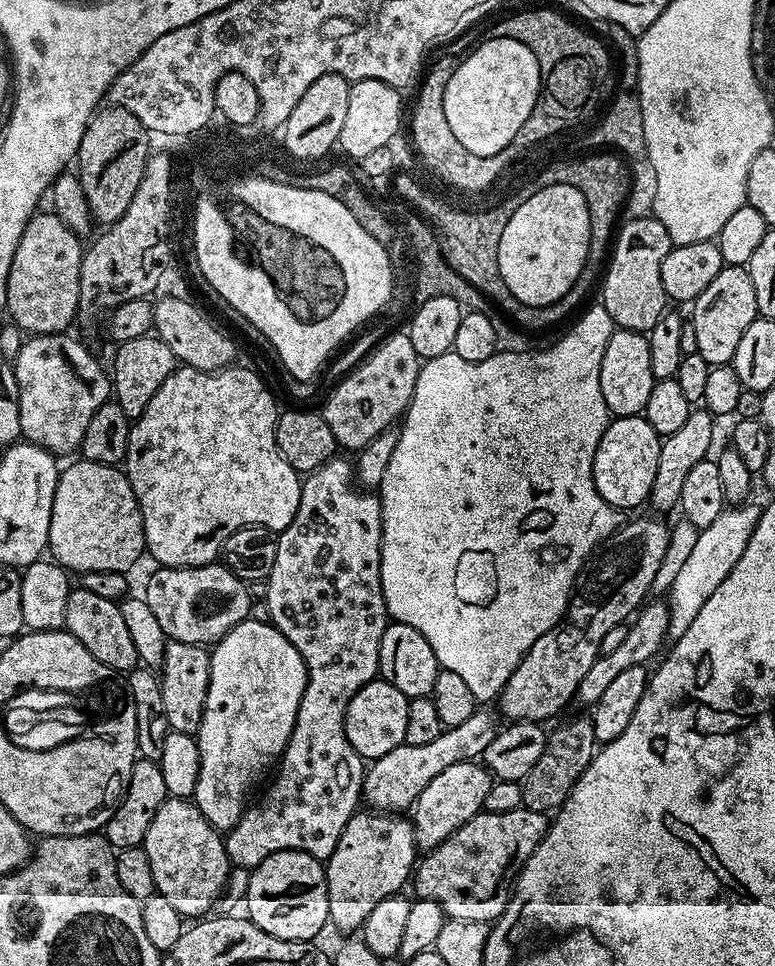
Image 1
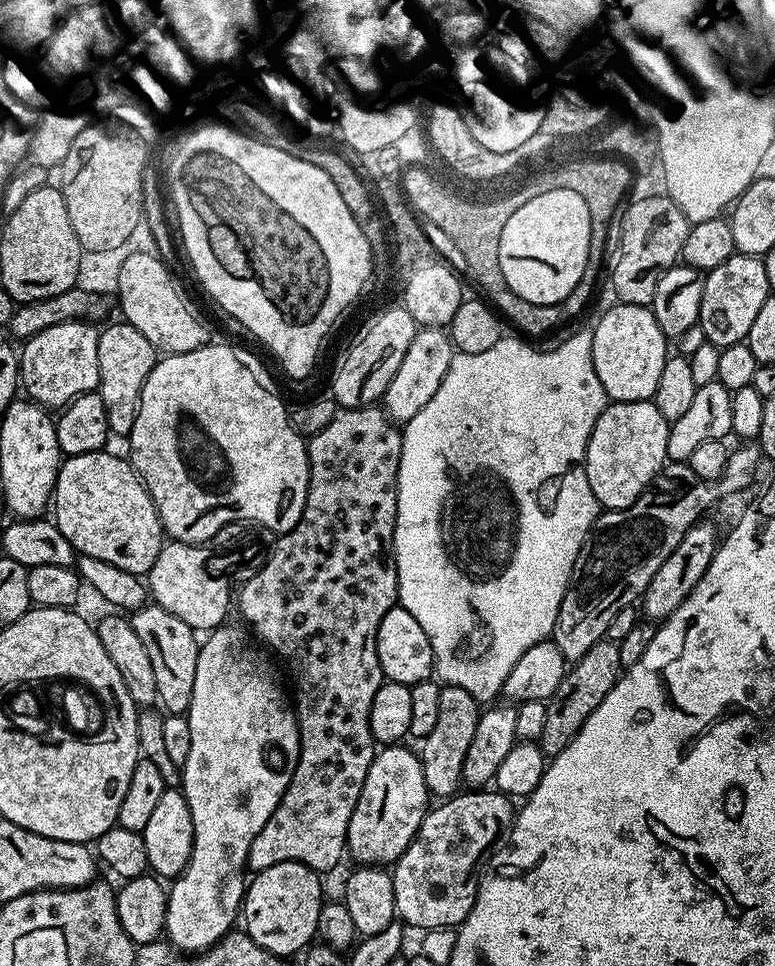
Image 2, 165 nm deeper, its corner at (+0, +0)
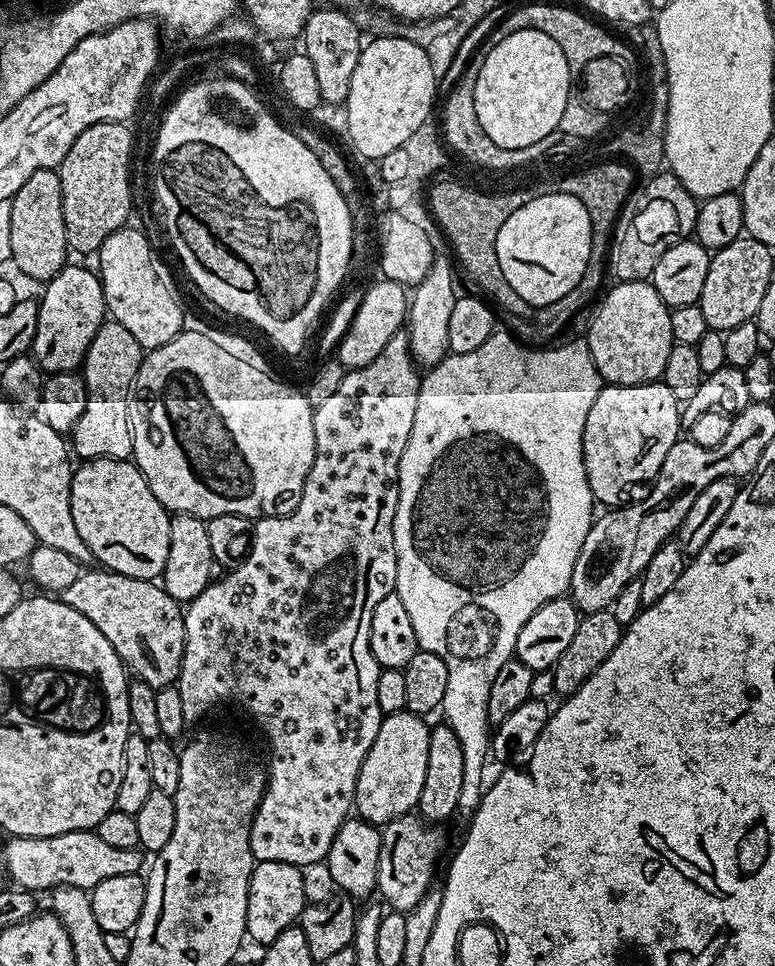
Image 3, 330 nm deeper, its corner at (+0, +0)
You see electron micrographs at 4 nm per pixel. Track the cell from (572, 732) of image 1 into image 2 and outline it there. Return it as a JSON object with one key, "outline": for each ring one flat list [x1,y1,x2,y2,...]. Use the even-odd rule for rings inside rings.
{"outline":[[605,639,590,646,590,650,586,650,586,654,582,654,582,658,565,671,562,682,558,682,558,690,554,690,552,697,545,703,546,724,538,739,545,757,557,756,572,741,586,718,594,714,602,698,610,694,610,690,620,678,621,671,619,643]]}

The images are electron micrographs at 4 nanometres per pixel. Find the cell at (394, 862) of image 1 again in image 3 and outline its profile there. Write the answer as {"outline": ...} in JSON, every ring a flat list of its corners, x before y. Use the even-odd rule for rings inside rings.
{"outline":[[401,712,385,715,380,721,380,729,374,738,374,746,366,754,360,767,356,783,355,811,359,819,377,826,389,824,400,816,407,816,420,803,422,782,426,782,426,754,430,754,430,724,423,716,415,716,413,712]]}

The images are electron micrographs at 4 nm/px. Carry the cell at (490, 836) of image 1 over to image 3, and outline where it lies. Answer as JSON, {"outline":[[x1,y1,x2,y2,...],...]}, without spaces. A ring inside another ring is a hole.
{"outline":[[412,814,383,825,376,886,379,895,384,895,383,903,391,911,405,914,414,911,433,887,432,871,439,866,440,855,444,852,444,836,436,828,439,827,435,823]]}

